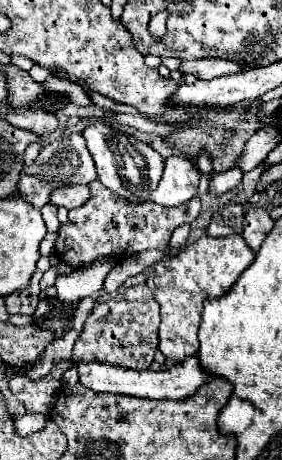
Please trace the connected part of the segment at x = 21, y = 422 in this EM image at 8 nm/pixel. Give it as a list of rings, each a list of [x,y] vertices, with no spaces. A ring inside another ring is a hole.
[[[26,413],[24,417],[18,417],[16,419],[16,433],[18,435],[30,435],[30,433],[36,433],[36,431],[42,431],[44,425],[48,421],[48,415],[44,413]]]

